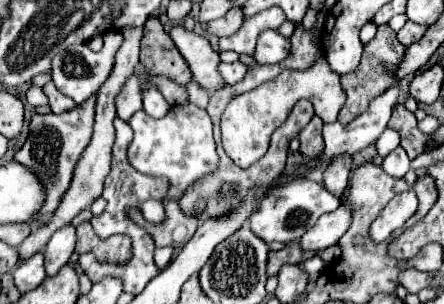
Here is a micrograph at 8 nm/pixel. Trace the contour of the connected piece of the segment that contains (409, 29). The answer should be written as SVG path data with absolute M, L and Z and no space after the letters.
M406 22L404 24L404 28L396 34L398 36L398 40L404 44L404 46L410 46L410 44L414 44L414 42L418 42L422 36L424 36L424 30L426 30L426 26L416 26L416 22Z

